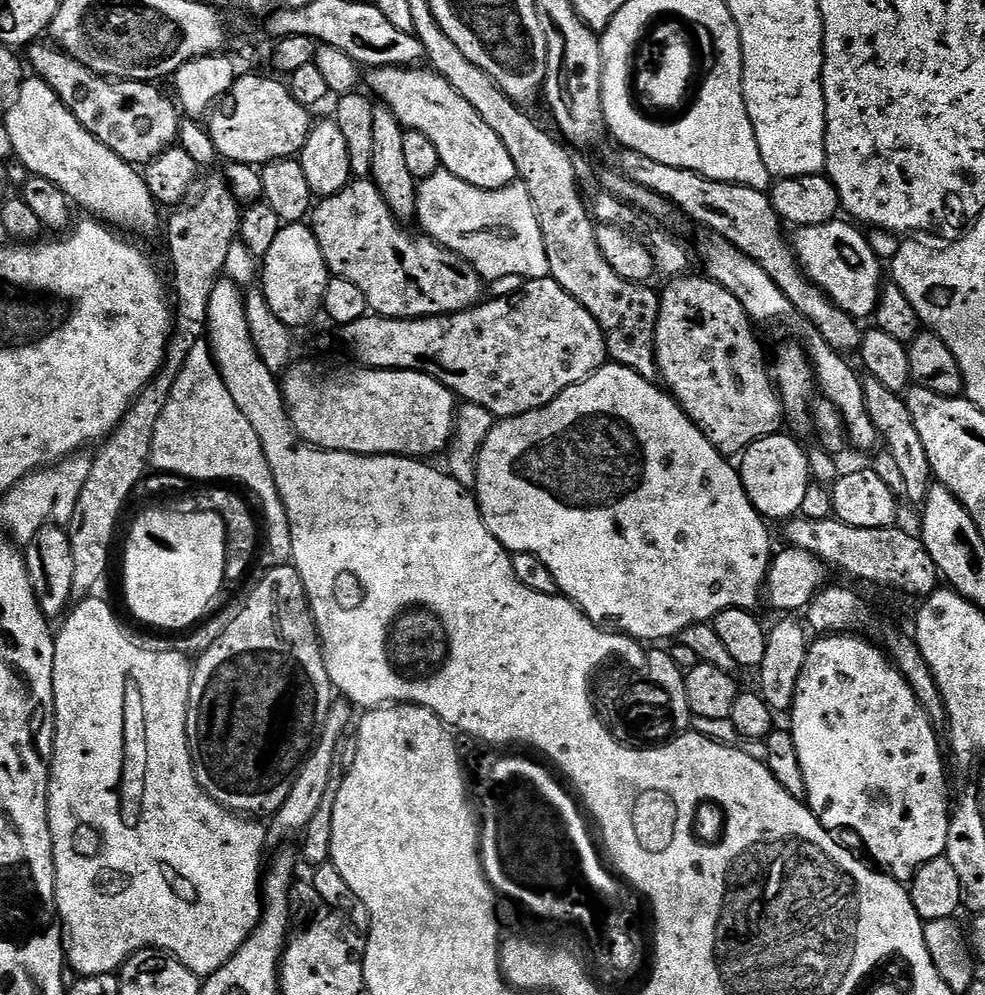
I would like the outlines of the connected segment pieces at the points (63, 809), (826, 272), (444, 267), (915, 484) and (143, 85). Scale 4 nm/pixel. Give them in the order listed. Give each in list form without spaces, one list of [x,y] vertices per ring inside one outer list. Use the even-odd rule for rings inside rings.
[[[85,598],[75,605],[63,617],[60,632],[55,633],[54,639],[54,706],[56,707],[56,735],[51,737],[52,756],[50,752],[50,767],[48,770],[48,825],[50,826],[50,838],[52,839],[52,849],[54,850],[54,870],[56,871],[56,911],[59,919],[64,925],[66,933],[66,964],[69,969],[72,968],[76,974],[80,976],[101,976],[107,972],[113,974],[119,973],[123,968],[124,963],[136,952],[140,952],[144,948],[156,948],[165,954],[171,954],[177,960],[183,960],[187,963],[189,970],[194,975],[207,978],[212,975],[215,969],[220,968],[232,955],[243,946],[246,938],[256,929],[256,924],[260,921],[260,913],[262,911],[262,864],[260,868],[260,859],[264,856],[264,848],[266,849],[266,828],[263,823],[257,822],[252,818],[241,818],[239,815],[233,814],[228,809],[213,798],[204,793],[204,787],[198,782],[196,771],[194,770],[194,762],[192,761],[192,748],[188,745],[188,703],[190,702],[190,686],[192,685],[192,668],[180,668],[182,664],[181,657],[175,652],[161,650],[155,652],[152,648],[143,648],[140,644],[135,644],[130,637],[124,636],[124,628],[116,621],[116,616],[112,613],[112,608],[104,600],[96,600],[97,598]],[[140,743],[142,747],[148,751],[148,761],[144,764],[144,780],[132,780],[132,756],[128,751],[131,750],[132,744]]]
[[[837,218],[829,224],[799,229],[795,233],[796,240],[794,236],[794,251],[804,275],[853,320],[864,322],[876,311],[882,287],[882,262],[872,255],[869,237],[863,236],[855,223],[843,224],[842,221]]]
[[[356,178],[341,192],[323,197],[315,205],[310,216],[310,227],[317,236],[322,255],[332,276],[354,282],[362,294],[366,294],[369,309],[377,316],[389,316],[392,320],[425,320],[428,316],[453,316],[455,312],[467,312],[475,308],[486,296],[485,281],[458,254],[441,248],[434,240],[420,234],[411,236],[405,225],[397,220],[390,206],[368,178]]]
[[[865,375],[862,383],[870,422],[874,422],[877,437],[882,441],[883,447],[890,456],[895,459],[895,464],[898,465],[899,471],[903,475],[903,482],[906,485],[904,500],[908,502],[913,500],[916,506],[923,505],[933,486],[934,477],[930,458],[926,458],[926,446],[922,446],[922,437],[914,427],[914,418],[910,418],[908,401],[901,393],[886,390],[886,386],[882,386],[882,382],[878,382],[878,378],[873,376]]]
[[[37,42],[27,49],[26,55],[32,59],[32,68],[36,71],[33,73],[35,73],[39,79],[45,80],[47,84],[51,86],[52,90],[58,94],[58,98],[61,102],[64,103],[70,111],[72,111],[74,118],[78,118],[80,125],[83,126],[83,128],[85,128],[85,130],[87,130],[90,134],[94,134],[94,138],[98,138],[98,142],[102,142],[105,146],[107,146],[107,148],[114,150],[114,154],[118,154],[121,158],[127,160],[128,163],[133,166],[147,166],[151,160],[158,158],[165,150],[173,147],[173,145],[177,143],[180,134],[180,122],[182,119],[181,113],[178,111],[177,105],[173,103],[173,101],[171,104],[171,102],[168,101],[158,89],[156,89],[159,87],[157,87],[155,83],[145,82],[143,80],[109,80],[105,77],[97,76],[90,71],[89,68],[82,66],[80,62],[73,59],[72,56],[69,56],[63,48],[53,46],[51,43],[48,43],[49,45],[44,43],[45,42]]]

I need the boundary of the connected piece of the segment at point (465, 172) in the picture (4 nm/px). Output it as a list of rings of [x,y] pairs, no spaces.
[[[420,66],[369,68],[366,84],[372,87],[373,97],[384,99],[381,101],[405,130],[426,134],[426,138],[434,142],[443,171],[482,190],[497,192],[500,188],[507,188],[517,179],[517,174],[510,153],[506,146],[502,146],[502,138],[482,122],[482,114],[478,114],[478,110],[474,110],[474,106],[470,106],[454,86],[450,86],[450,82],[443,80],[434,70],[423,72],[422,69]]]

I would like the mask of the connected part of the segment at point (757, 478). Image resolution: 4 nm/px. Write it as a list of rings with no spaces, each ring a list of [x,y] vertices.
[[[784,435],[767,436],[754,442],[738,460],[740,480],[744,483],[750,502],[769,521],[787,522],[793,519],[800,511],[810,483],[806,448],[794,437]]]

